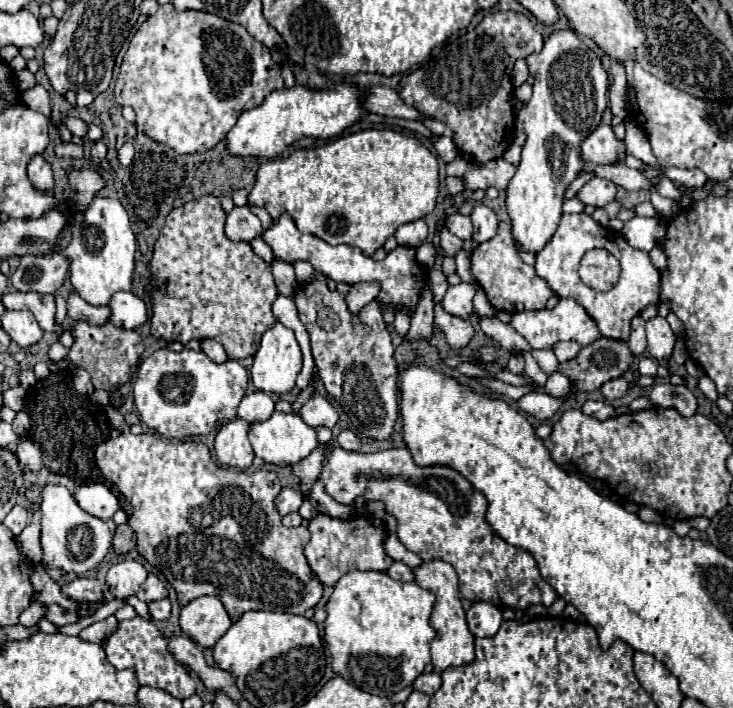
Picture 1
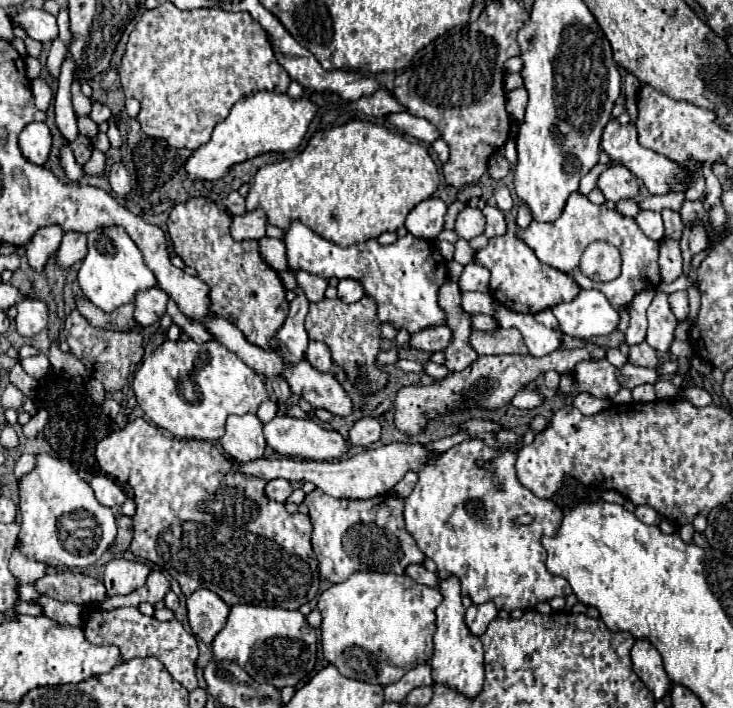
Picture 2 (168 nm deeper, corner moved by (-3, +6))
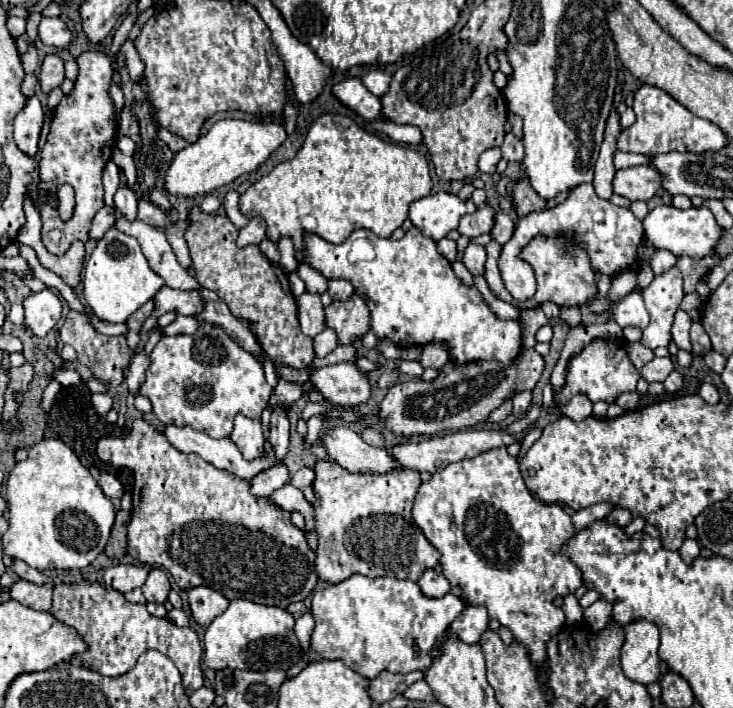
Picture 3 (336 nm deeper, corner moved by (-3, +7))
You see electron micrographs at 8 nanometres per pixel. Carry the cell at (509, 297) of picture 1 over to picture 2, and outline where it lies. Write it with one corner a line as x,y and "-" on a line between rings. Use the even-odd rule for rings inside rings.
507,229
503,237
489,239
489,245
475,253
475,261
491,271
491,295
517,313
539,313
563,301
575,299
581,287
571,275
553,269
537,259
537,255
517,239
515,229

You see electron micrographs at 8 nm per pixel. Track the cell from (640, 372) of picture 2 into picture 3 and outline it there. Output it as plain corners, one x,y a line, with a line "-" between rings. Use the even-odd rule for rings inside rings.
653,358
641,368
641,378
647,382
663,382
671,372
671,358

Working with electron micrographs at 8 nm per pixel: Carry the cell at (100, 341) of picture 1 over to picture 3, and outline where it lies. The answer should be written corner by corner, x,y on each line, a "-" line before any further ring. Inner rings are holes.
69,312
67,318
65,318
65,324
63,324
63,330
59,330
61,334
61,340
63,344
71,344
77,352
77,360
81,364
85,364
95,378
103,380
107,386
119,386
123,380
125,380
125,370
135,354
133,348
127,346
127,340
125,336
105,336
105,334
99,334
87,320
87,316
79,314
79,312

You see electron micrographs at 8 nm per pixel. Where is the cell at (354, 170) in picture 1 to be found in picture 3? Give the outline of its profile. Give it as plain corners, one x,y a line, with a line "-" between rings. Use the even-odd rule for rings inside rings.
325,114
309,128
293,160
275,166
241,194
239,208
247,218
263,216
271,242
289,236
299,260
303,234
317,234
331,244
341,244
353,230
367,228
381,238
389,238
407,220
409,204
427,196
431,188
433,182
423,152
385,142
357,126
349,116

